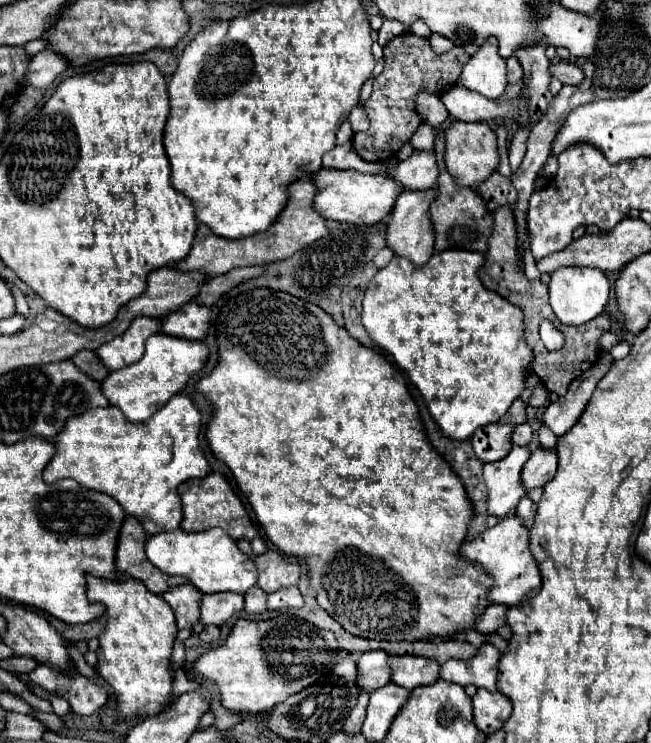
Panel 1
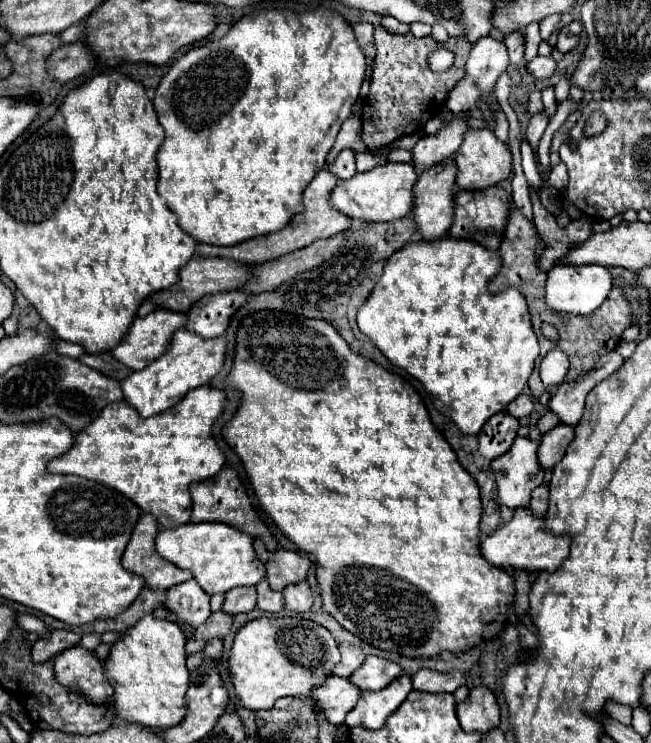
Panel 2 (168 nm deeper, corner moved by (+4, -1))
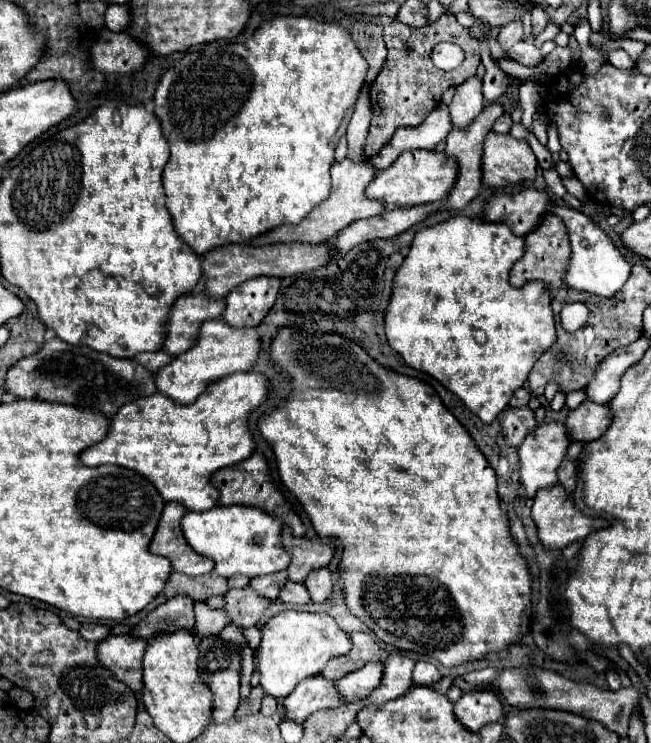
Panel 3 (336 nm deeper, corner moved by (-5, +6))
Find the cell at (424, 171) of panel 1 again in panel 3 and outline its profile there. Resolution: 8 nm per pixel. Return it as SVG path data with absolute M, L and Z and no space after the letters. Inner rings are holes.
M471 76L463 84L455 88L455 96L451 102L451 122L453 128L465 128L475 120L475 116L483 110L483 96L481 96L481 78Z

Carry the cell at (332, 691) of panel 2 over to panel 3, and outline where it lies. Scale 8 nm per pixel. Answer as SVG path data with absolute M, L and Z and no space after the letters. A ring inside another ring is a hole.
M313 676L299 682L295 692L283 698L281 704L285 708L285 718L301 724L311 712L323 710L323 708L337 708L339 704L345 704L345 702L335 692L333 680L327 680L323 676Z

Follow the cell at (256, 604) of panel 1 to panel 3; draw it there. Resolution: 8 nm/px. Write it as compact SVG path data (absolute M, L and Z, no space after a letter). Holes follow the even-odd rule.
M289 582L283 588L283 592L279 594L279 600L281 602L293 602L293 604L307 604L307 602L311 602L311 596L309 596L303 582Z

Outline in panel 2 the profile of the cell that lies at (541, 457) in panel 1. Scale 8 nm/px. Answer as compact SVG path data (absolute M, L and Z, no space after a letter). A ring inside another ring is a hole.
M556 425L552 431L548 431L546 435L542 435L542 441L538 445L538 463L544 471L552 469L564 455L570 437L574 437L574 427L566 427L566 425Z

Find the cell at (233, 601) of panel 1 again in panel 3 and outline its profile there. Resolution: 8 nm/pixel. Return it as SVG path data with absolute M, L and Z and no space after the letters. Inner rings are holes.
M281 570L277 574L267 574L267 576L257 576L251 580L251 586L255 586L255 592L267 596L269 600L277 600L281 588L287 584L287 570Z

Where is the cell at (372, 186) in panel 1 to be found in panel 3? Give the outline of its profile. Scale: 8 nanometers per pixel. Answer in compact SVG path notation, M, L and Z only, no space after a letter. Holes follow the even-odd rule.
M409 150L403 152L387 170L379 170L367 188L367 196L391 206L417 206L441 202L449 196L457 178L457 160L435 150Z

